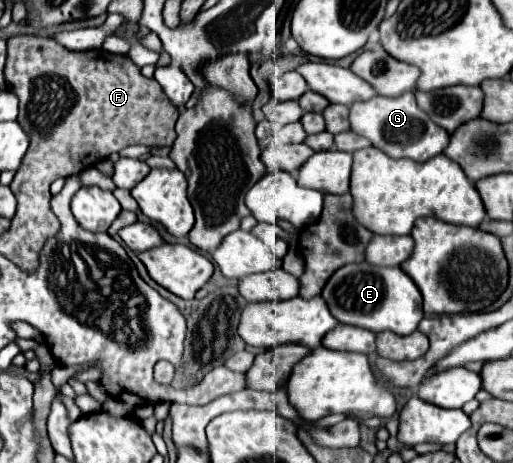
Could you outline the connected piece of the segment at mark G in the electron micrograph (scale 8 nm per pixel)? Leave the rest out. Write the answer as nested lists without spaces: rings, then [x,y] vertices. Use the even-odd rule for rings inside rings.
[[[404,92],[396,98],[374,96],[370,100],[350,104],[350,130],[368,138],[372,146],[392,158],[412,158],[416,162],[430,160],[432,156],[440,154],[450,142],[448,132],[434,124],[430,116],[418,108],[414,92]]]

